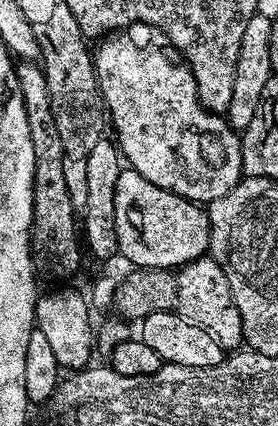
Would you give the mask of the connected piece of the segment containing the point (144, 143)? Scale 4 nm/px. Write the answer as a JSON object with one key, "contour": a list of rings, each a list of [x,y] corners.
{"contour":[[[140,21],[106,34],[96,45],[93,60],[99,96],[109,114],[110,128],[115,128],[113,137],[122,160],[145,175],[149,183],[157,183],[157,187],[187,201],[210,203],[221,199],[243,177],[240,134],[231,128],[226,116],[203,108],[191,68],[179,52],[158,29]]]}

